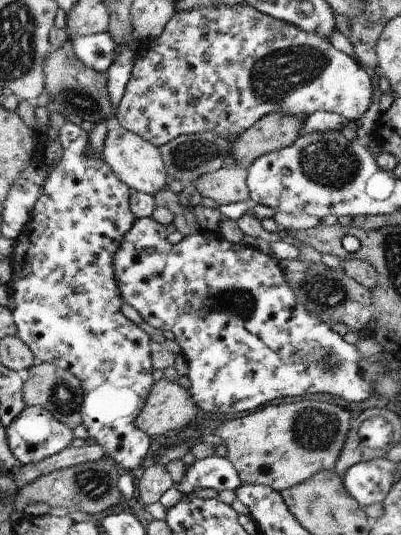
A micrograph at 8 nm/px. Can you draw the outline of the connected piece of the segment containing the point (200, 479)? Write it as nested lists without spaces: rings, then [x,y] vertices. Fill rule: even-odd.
[[[217,455],[196,459],[194,464],[188,465],[180,482],[174,484],[183,495],[189,495],[198,488],[212,488],[212,490],[236,490],[241,484],[238,471],[228,460]]]

